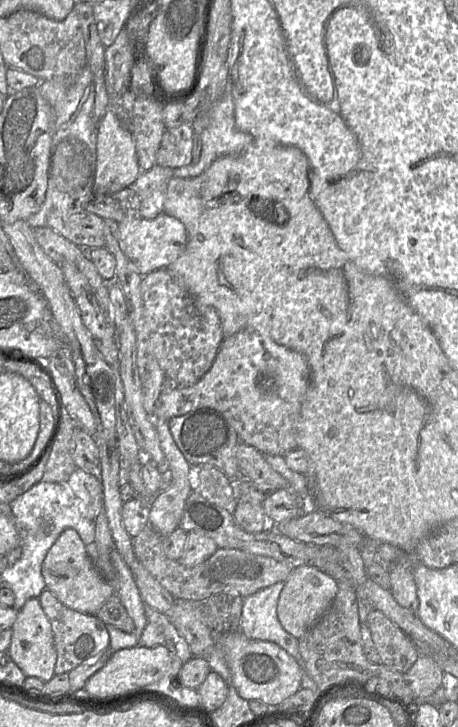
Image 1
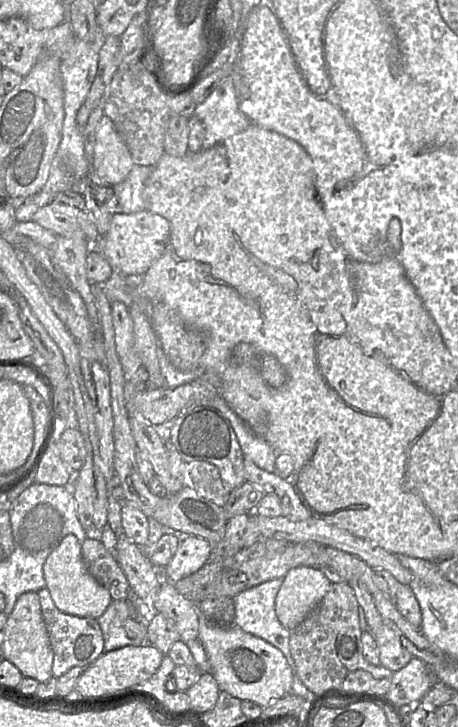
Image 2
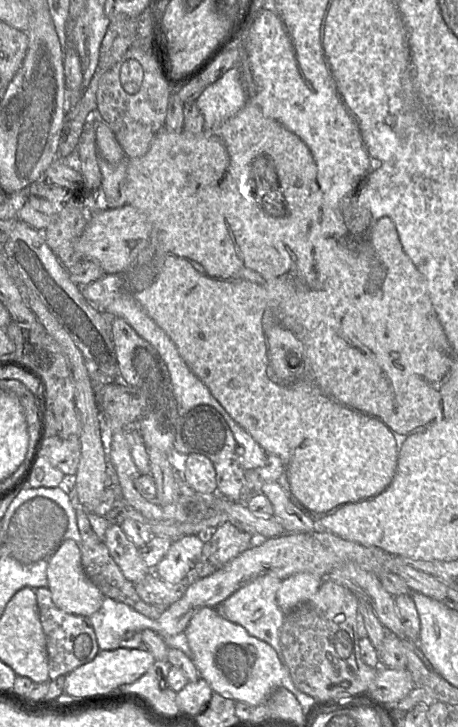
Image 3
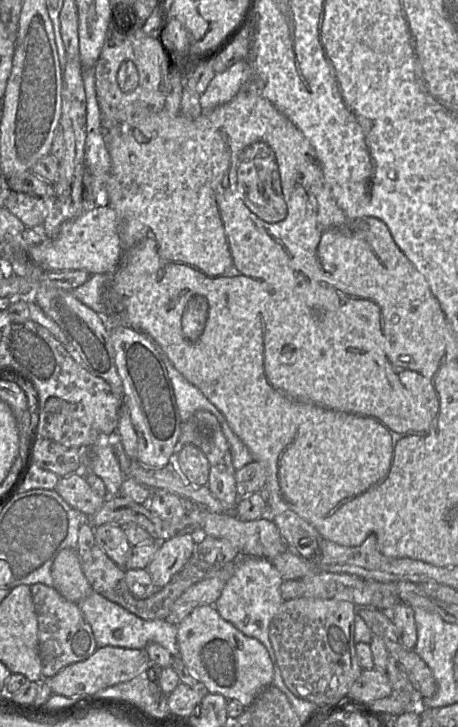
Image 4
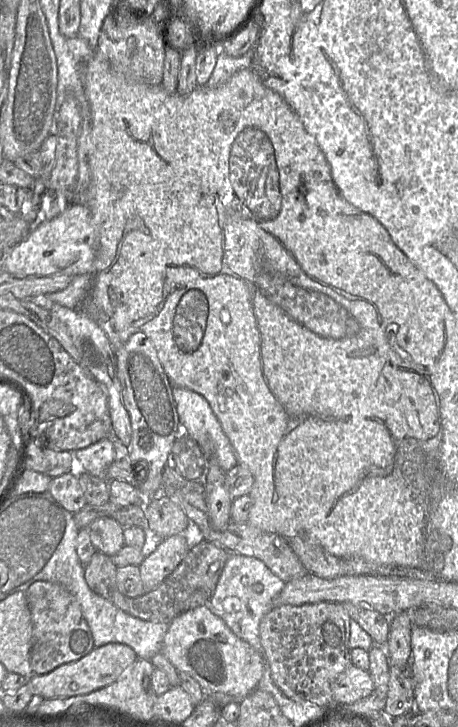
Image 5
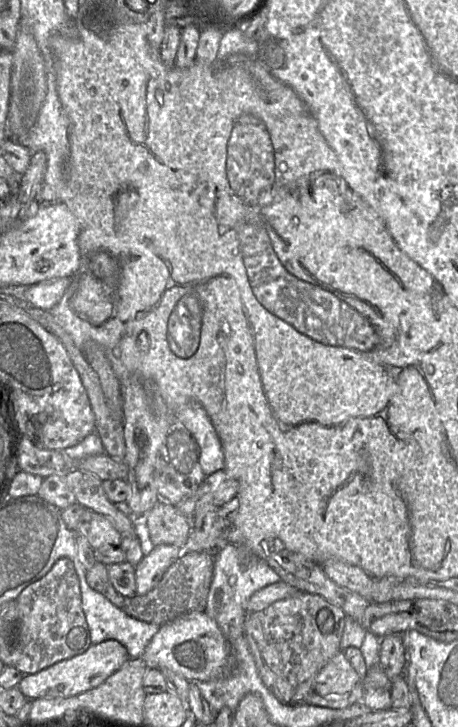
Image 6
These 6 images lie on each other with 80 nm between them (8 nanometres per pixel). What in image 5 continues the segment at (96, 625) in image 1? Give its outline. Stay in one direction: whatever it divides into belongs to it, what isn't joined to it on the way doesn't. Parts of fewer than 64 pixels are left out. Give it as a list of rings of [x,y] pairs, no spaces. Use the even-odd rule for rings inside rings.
[[[36,581],[25,591],[32,619],[30,663],[34,675],[44,675],[58,666],[79,660],[94,649],[90,628],[75,597],[62,585]]]

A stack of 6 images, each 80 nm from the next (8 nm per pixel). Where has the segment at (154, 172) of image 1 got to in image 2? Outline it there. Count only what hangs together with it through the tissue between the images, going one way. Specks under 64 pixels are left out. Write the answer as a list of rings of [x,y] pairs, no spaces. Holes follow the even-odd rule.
[[[134,164],[127,178],[123,182],[112,186],[112,199],[99,205],[107,206],[107,211],[111,214],[130,214],[146,210],[142,200],[142,191],[153,168],[153,166]]]

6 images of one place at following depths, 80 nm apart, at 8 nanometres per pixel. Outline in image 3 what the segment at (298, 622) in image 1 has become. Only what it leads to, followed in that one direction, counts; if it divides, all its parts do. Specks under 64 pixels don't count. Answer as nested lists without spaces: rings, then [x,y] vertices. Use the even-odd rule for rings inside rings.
[[[296,573],[283,579],[277,591],[277,603],[284,615],[314,596],[323,580],[310,573]]]

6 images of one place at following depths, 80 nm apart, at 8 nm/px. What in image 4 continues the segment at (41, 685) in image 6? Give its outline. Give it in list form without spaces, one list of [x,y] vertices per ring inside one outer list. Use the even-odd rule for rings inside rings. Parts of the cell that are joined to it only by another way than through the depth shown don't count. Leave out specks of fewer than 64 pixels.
[[[115,646],[97,648],[86,660],[70,664],[50,678],[43,678],[53,694],[65,697],[94,695],[98,691],[121,682],[129,681],[142,673],[150,662],[145,649],[129,649]]]

